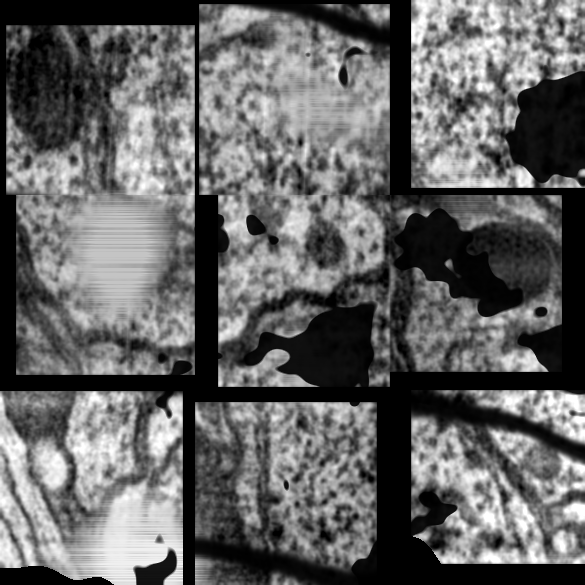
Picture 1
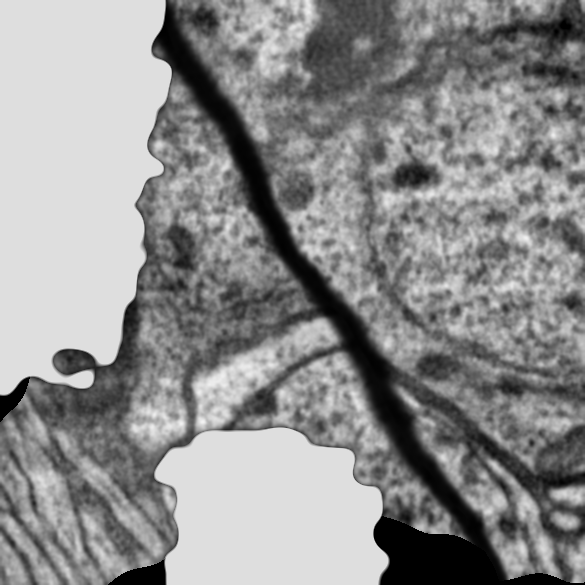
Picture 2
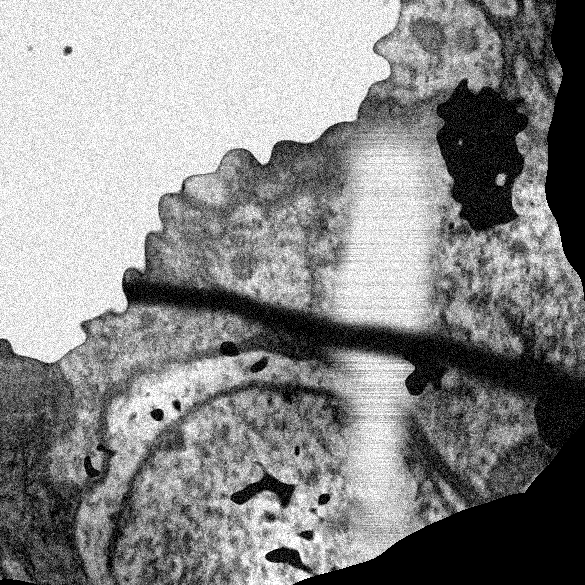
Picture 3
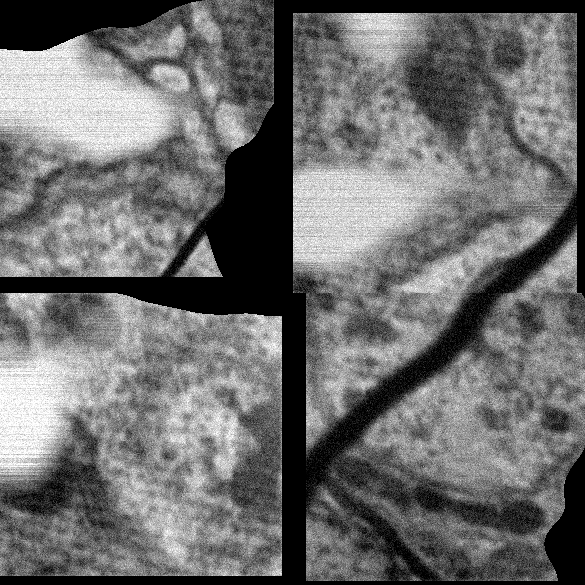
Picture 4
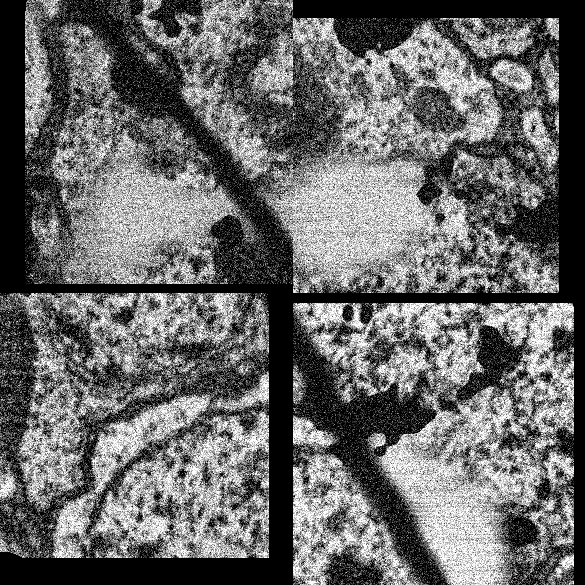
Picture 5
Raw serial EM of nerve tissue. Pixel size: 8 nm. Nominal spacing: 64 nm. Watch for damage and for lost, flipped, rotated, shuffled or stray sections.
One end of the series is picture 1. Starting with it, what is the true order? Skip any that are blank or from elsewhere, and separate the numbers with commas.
1, 5, 4, 2, 3

